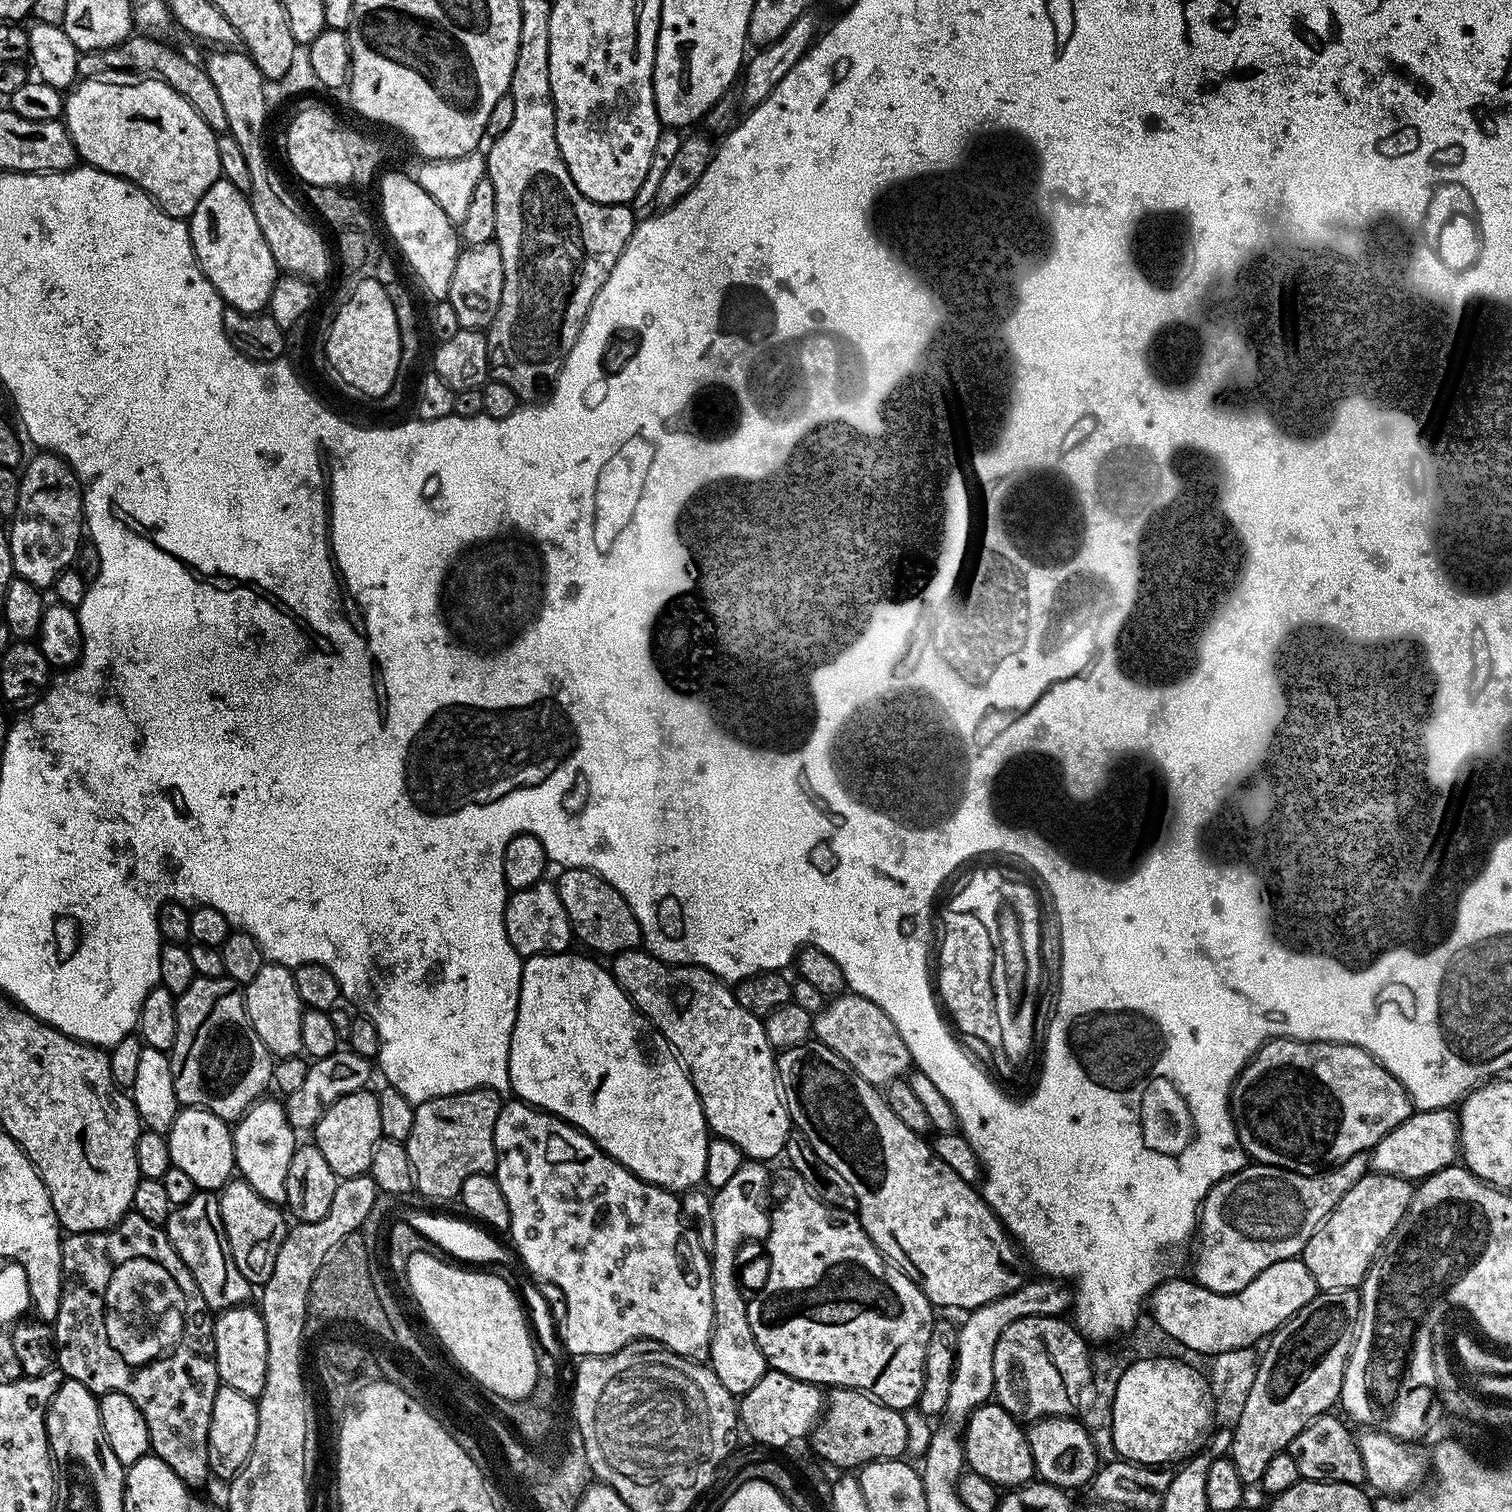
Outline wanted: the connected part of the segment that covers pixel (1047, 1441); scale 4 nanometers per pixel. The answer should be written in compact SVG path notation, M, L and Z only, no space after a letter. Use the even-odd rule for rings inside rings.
M1066 1416L1045 1418L1029 1423L1026 1428L1030 1454L1034 1458L1036 1476L1043 1483L1053 1484L1055 1488L1073 1490L1091 1485L1102 1461L1096 1454L1096 1447L1090 1434L1079 1419Z

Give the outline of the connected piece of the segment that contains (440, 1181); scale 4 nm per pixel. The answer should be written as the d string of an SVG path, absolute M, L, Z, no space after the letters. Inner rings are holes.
M475 1088L458 1094L430 1098L415 1105L414 1127L410 1129L410 1138L406 1141L406 1147L412 1167L412 1182L417 1193L420 1191L428 1200L455 1201L466 1178L483 1172L495 1173L494 1122L498 1122L501 1103L501 1093L495 1092L493 1088Z

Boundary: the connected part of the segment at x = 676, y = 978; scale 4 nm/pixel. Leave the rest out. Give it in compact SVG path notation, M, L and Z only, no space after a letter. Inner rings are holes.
M634 948L615 953L611 960L610 971L620 989L631 998L635 1008L652 1021L656 1031L668 1039L682 1061L700 1099L711 1135L734 1142L734 1146L738 1146L740 1153L748 1160L772 1162L779 1152L781 1155L787 1149L794 1125L788 1117L776 1071L778 1056L766 1038L763 1019L750 1014L750 1010L742 1010L736 1001L735 991L719 976L694 964L665 966L651 952Z

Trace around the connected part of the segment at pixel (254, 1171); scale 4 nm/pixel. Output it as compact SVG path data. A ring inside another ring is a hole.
M268 1099L257 1100L235 1121L232 1145L239 1179L250 1182L250 1186L254 1186L262 1198L280 1206L286 1198L286 1170L290 1170L290 1158L298 1147L298 1136L286 1118L283 1103L279 1099Z

